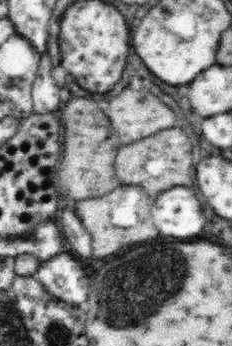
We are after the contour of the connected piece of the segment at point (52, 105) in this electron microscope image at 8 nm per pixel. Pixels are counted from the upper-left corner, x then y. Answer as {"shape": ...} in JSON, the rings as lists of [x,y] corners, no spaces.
{"shape":[[[48,52],[41,54],[39,69],[39,74],[31,89],[34,114],[57,114],[62,106],[60,101],[61,89],[50,74],[52,64]]]}

